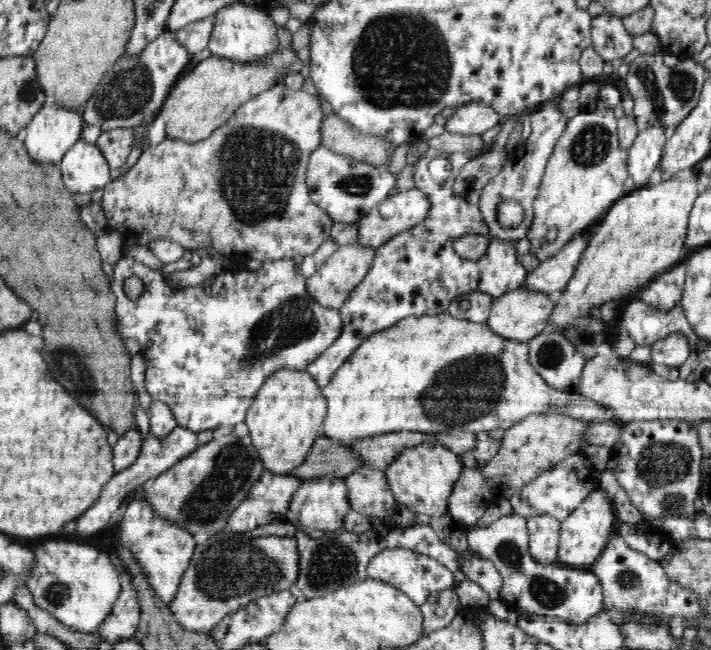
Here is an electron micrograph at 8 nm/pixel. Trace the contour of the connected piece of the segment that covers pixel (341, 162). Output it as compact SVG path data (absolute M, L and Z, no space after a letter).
M320 145L310 156L307 166L307 185L312 202L323 208L335 224L358 223L371 208L386 200L396 187L396 177L388 167L368 164L341 155Z

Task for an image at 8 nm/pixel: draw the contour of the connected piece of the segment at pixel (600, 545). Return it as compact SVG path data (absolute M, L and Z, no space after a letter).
M599 486L593 489L584 503L575 508L568 518L561 522L557 561L570 565L572 568L590 569L604 547L607 546L607 539L614 530L614 522L616 522L616 513L614 512L614 504L608 498L608 493Z

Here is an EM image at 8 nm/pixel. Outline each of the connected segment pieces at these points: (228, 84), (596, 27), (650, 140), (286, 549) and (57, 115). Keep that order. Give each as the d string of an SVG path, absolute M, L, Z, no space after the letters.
M292 50L266 53L261 59L236 61L231 57L210 56L200 61L186 76L179 78L160 108L168 137L184 141L200 141L224 124L234 111L261 92L272 88L276 78L290 70L296 54Z
M604 10L591 20L591 47L605 60L623 59L633 48L632 34L619 17Z
M650 126L637 134L627 158L627 171L635 189L642 189L656 180L656 166L666 140L663 126Z
M227 527L211 536L206 542L196 544L188 566L182 575L173 597L169 600L169 610L180 626L187 632L206 633L218 624L227 614L236 612L246 604L250 604L257 597L272 593L274 589L290 588L297 580L297 547L296 539L292 537L265 536L252 537L252 533L232 532Z
M46 98L42 108L32 117L26 126L27 151L34 161L51 161L58 164L76 141L81 139L85 122L81 110L66 109L58 101Z

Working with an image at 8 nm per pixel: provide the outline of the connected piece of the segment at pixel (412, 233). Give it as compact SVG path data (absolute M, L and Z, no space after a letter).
M433 149L428 150L428 154L421 156L413 169L415 187L422 189L423 192L427 193L427 196L430 196L431 211L428 216L422 224L417 224L415 227L393 236L387 244L379 247L375 262L368 269L368 275L354 288L354 291L349 295L349 299L346 299L338 309L343 320L340 336L336 338L334 344L331 344L321 356L318 356L306 368L307 372L314 376L315 383L320 388L325 387L330 382L335 372L351 358L352 352L355 352L360 347L360 343L370 335L383 331L385 328L390 328L399 320L411 316L437 315L446 310L454 309L456 300L466 293L477 291L487 293L492 298L503 296L508 292L523 288L528 276L531 275L524 269L524 266L518 263L514 241L492 238L486 253L479 260L464 260L454 252L452 242L459 237L464 235L486 236L489 235L490 231L488 231L488 225L484 223L484 217L482 217L478 205L468 203L466 198L460 198L451 191L457 174L470 158L466 157L463 151L443 155L450 161L451 172L444 182L438 182L428 171L428 161L439 155L441 154Z

